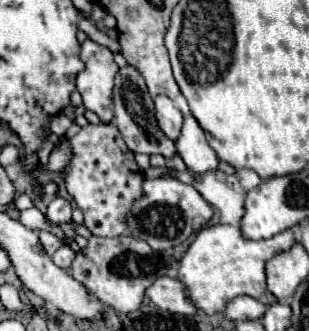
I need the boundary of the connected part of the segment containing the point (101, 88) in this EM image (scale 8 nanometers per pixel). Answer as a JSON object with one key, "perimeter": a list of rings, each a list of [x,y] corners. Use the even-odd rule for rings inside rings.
{"perimeter":[[[87,39],[81,45],[81,59],[85,69],[77,75],[77,91],[81,93],[85,107],[95,111],[103,123],[109,123],[113,119],[111,89],[119,71],[113,61],[113,53],[107,47]]]}

